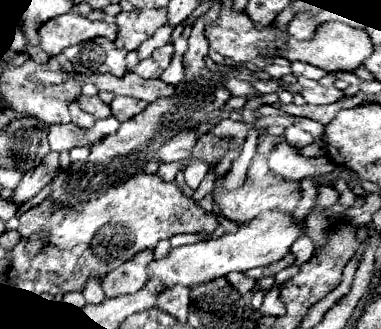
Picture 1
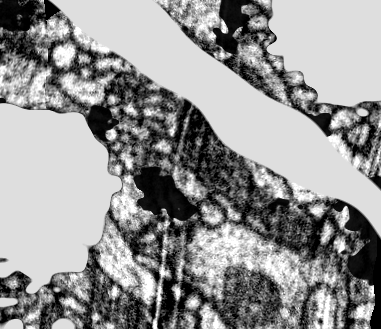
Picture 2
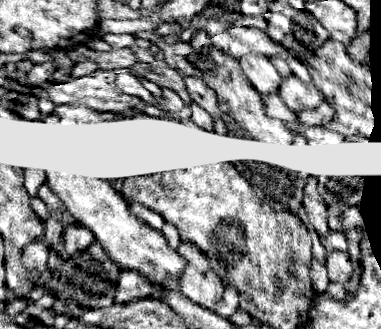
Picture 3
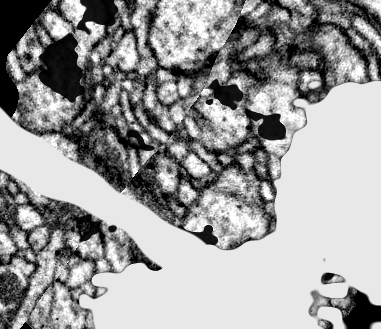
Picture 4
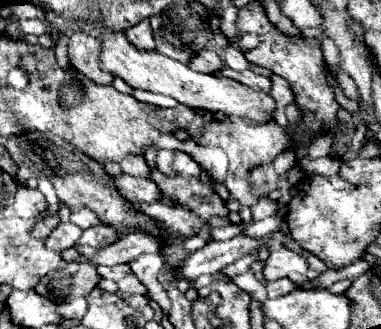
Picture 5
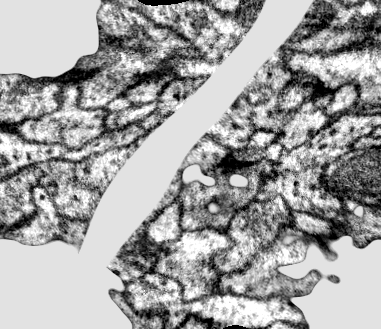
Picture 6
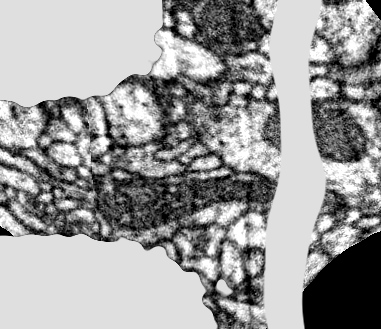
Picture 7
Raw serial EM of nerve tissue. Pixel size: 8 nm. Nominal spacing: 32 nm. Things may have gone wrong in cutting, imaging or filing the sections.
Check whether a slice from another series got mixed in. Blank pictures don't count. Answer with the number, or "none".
6

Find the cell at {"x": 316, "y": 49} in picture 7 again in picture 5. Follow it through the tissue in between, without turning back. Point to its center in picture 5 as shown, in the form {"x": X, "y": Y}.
{"x": 140, "y": 36}

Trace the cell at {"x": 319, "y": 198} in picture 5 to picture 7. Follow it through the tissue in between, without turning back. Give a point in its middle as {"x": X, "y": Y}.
{"x": 9, "y": 117}

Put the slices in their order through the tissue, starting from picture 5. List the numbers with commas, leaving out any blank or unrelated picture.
5, 3, 1, 4, 2, 7

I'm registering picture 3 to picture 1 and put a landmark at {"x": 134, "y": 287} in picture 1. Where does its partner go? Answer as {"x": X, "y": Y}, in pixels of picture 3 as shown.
{"x": 186, "y": 288}

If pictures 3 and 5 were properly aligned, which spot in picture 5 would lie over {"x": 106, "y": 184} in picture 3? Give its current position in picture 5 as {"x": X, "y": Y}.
{"x": 210, "y": 109}

